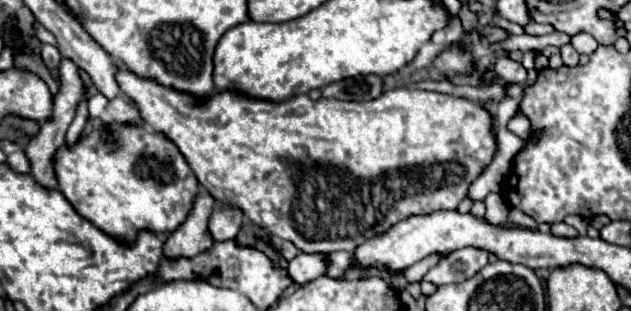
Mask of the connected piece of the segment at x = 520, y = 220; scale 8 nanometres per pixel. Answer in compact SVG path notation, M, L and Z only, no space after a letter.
M511 209L511 211L509 211L507 223L513 223L513 225L525 227L525 229L535 229L535 225L537 225L533 219L529 219L525 213L521 213L521 211L517 211L517 209Z

